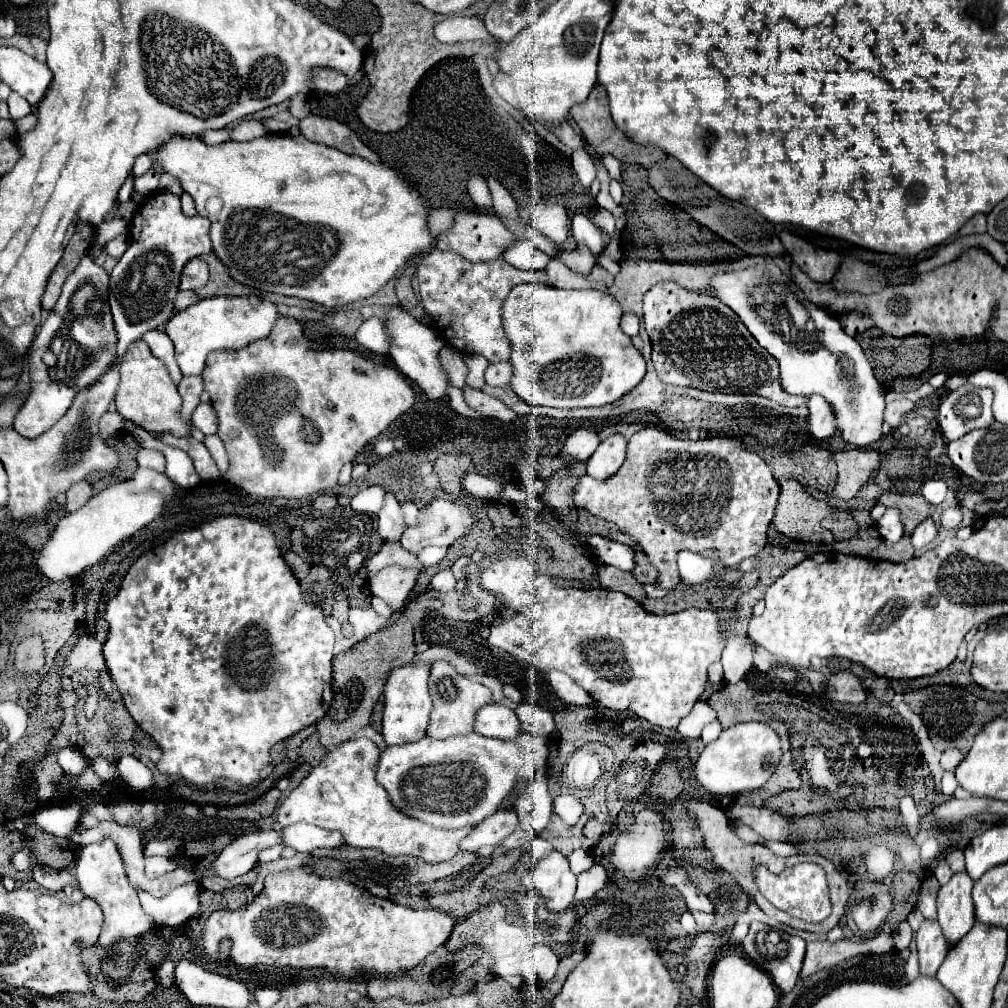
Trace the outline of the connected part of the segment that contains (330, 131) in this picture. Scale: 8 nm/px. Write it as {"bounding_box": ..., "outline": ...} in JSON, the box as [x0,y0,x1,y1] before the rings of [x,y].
{"bounding_box":[298,116,380,162],"outline":[[[306,116],[300,120],[298,130],[304,138],[308,138],[312,142],[332,146],[346,154],[356,154],[356,156],[368,158],[370,162],[380,162],[378,154],[374,154],[370,148],[366,148],[348,126],[344,126],[332,118]]]}

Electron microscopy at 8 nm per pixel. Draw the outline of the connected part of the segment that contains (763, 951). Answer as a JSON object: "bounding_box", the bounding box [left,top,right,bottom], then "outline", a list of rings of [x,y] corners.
{"bounding_box":[742,922,806,994],"outline":[[[752,922],[750,924],[750,932],[742,942],[742,950],[760,968],[764,968],[772,976],[772,980],[780,988],[780,992],[786,994],[798,982],[798,976],[800,976],[800,970],[802,970],[802,962],[804,962],[804,952],[806,952],[806,940],[802,940],[800,936],[784,934],[784,932],[774,932],[770,926],[766,926],[762,922]]]}

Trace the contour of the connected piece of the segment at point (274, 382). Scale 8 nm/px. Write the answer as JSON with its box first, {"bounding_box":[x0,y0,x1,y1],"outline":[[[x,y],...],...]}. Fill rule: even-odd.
{"bounding_box":[202,316,414,498],"outline":[[[280,316],[280,320],[274,324],[270,336],[266,336],[264,340],[256,340],[252,344],[248,344],[246,348],[240,350],[218,350],[212,352],[206,360],[206,368],[202,372],[204,378],[204,386],[206,392],[212,398],[212,406],[216,410],[218,416],[218,436],[222,438],[228,458],[230,458],[230,468],[226,472],[228,482],[236,488],[240,488],[244,494],[248,496],[258,496],[258,498],[308,498],[316,492],[324,492],[324,490],[332,490],[338,484],[338,472],[346,462],[352,462],[354,456],[376,436],[380,436],[398,416],[402,416],[412,404],[414,404],[414,392],[412,388],[406,384],[406,380],[388,366],[380,366],[352,350],[314,350],[312,342],[306,334],[304,324],[300,324],[300,320],[292,318],[292,316]]]}

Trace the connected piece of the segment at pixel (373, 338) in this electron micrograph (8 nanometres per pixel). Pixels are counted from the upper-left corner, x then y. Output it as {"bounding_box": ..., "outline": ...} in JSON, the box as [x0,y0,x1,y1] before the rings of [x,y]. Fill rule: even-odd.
{"bounding_box":[356,318,388,354],"outline":[[[368,318],[362,322],[362,326],[356,330],[356,342],[376,354],[388,352],[388,334],[384,330],[384,324],[380,318]]]}

